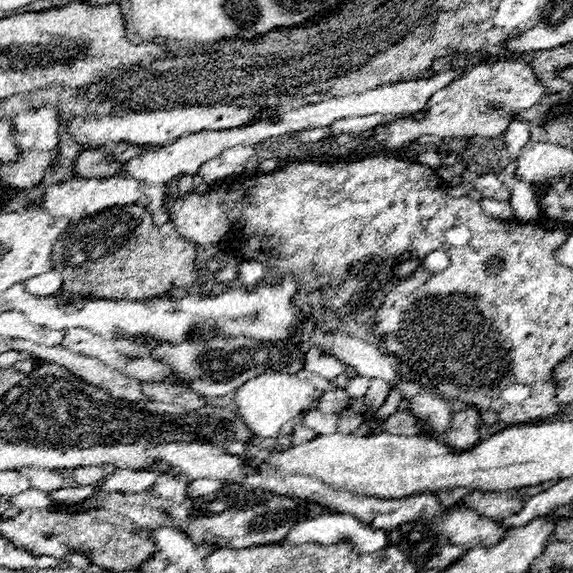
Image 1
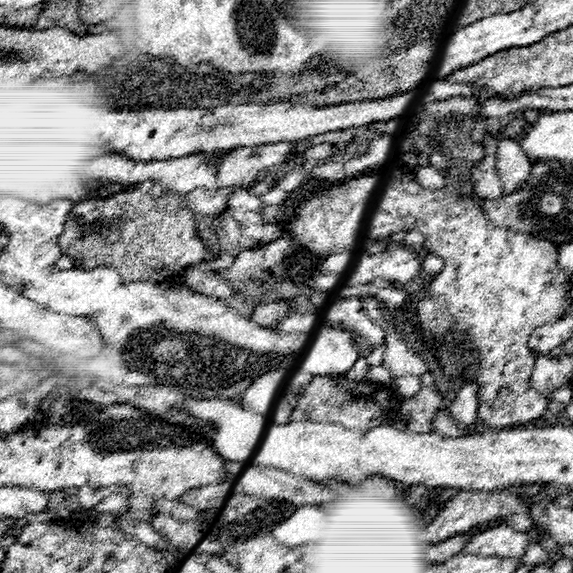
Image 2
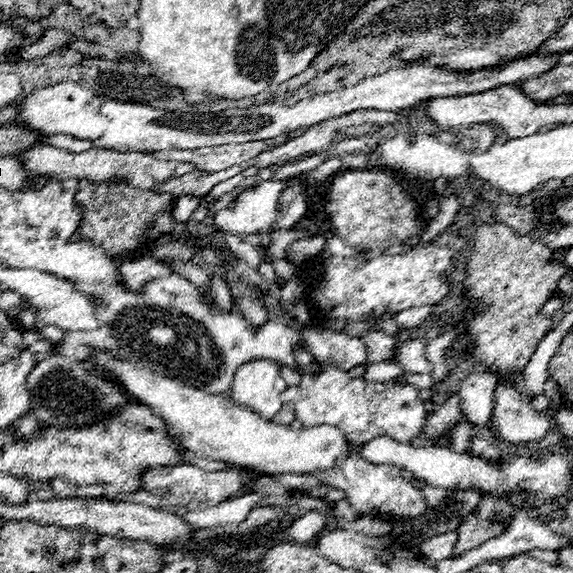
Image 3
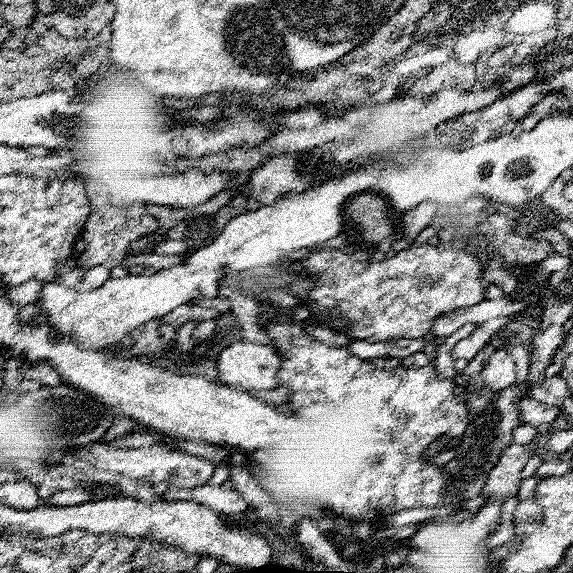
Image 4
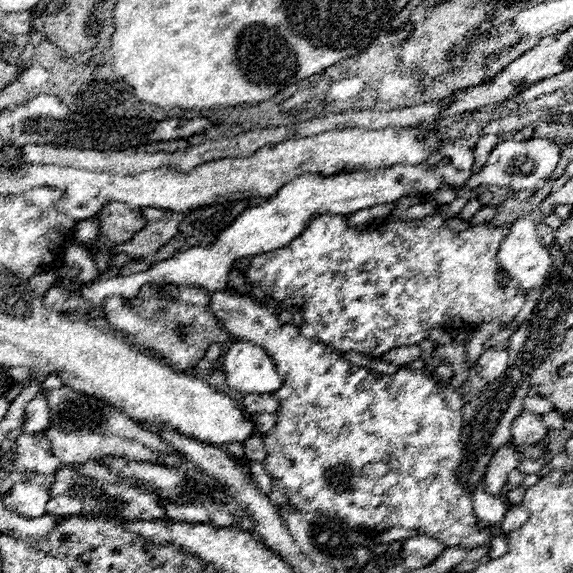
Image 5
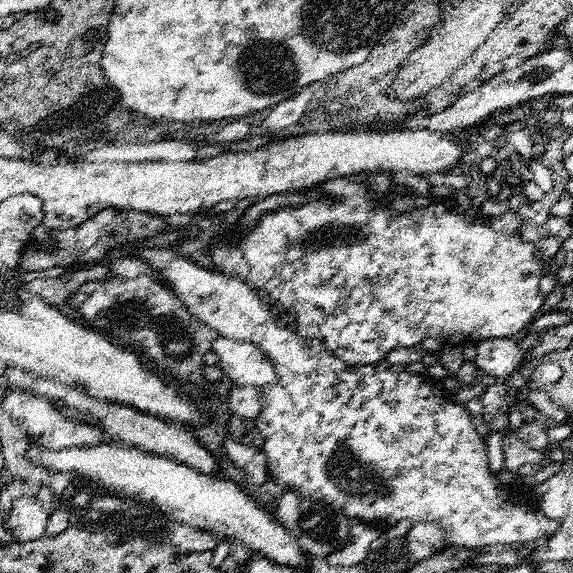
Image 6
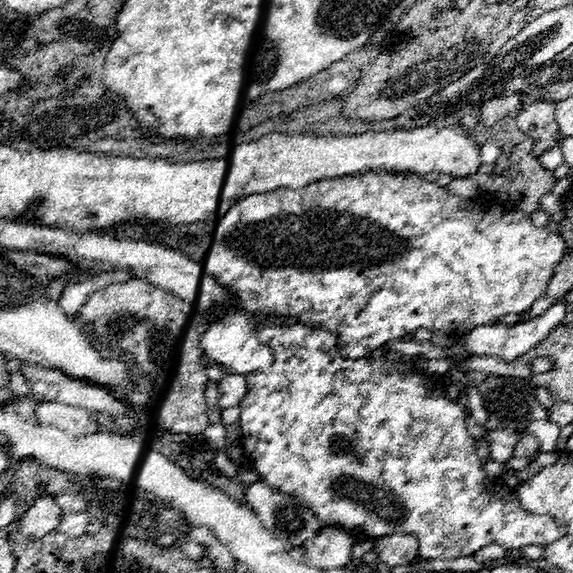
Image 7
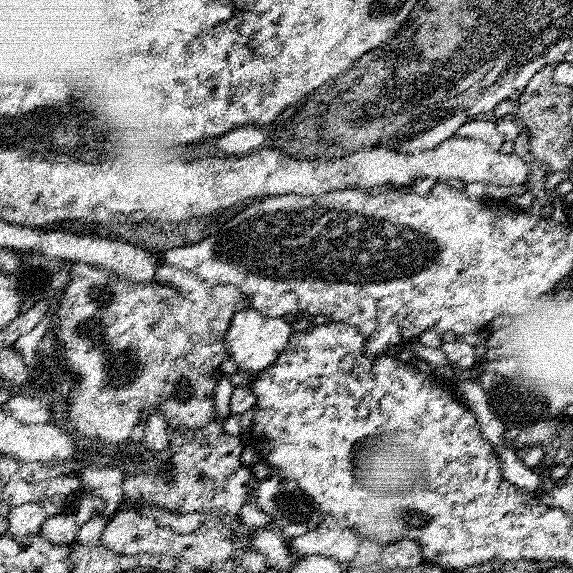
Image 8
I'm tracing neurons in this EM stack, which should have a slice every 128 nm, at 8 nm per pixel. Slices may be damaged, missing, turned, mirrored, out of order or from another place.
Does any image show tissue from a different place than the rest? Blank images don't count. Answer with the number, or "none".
none

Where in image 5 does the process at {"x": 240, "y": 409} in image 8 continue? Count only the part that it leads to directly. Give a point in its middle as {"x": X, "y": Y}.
{"x": 253, "y": 404}

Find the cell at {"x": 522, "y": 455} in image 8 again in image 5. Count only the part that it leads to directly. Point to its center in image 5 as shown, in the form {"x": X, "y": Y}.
{"x": 527, "y": 430}

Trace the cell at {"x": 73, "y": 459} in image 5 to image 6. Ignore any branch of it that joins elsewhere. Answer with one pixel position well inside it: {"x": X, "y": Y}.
{"x": 39, "y": 417}

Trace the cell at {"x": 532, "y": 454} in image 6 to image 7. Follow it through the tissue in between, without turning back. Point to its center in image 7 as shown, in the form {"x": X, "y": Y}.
{"x": 502, "y": 444}

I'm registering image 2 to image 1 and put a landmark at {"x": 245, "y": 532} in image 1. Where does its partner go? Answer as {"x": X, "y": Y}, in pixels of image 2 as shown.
{"x": 235, "y": 531}

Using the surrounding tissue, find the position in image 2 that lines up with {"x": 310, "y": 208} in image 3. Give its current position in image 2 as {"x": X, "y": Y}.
{"x": 332, "y": 222}

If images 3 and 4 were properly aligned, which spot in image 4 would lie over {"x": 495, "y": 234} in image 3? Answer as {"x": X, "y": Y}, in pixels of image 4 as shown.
{"x": 490, "y": 241}

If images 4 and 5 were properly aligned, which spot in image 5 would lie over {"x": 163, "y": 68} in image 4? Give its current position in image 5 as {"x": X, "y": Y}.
{"x": 170, "y": 75}

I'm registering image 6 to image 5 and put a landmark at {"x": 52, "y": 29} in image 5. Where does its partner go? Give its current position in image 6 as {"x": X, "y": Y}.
{"x": 53, "y": 30}

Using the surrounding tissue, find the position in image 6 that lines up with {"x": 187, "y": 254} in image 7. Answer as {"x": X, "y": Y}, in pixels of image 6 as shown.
{"x": 170, "y": 248}

